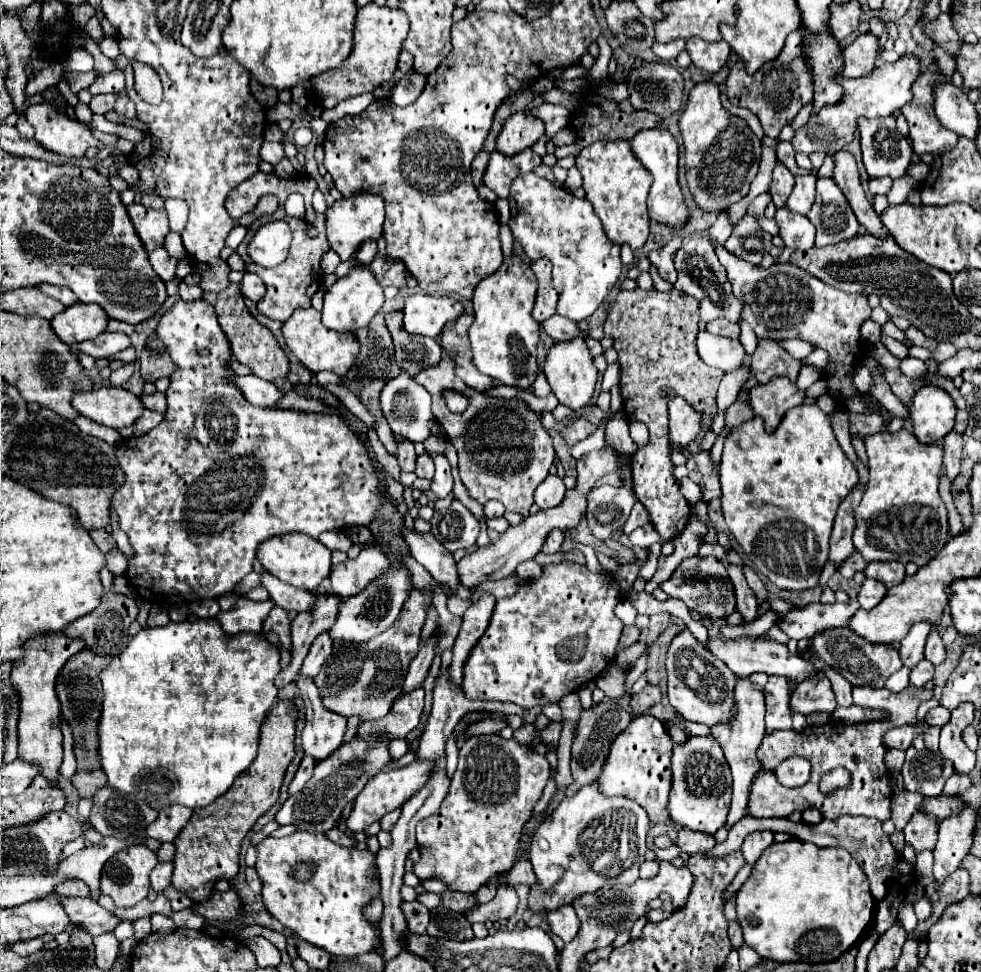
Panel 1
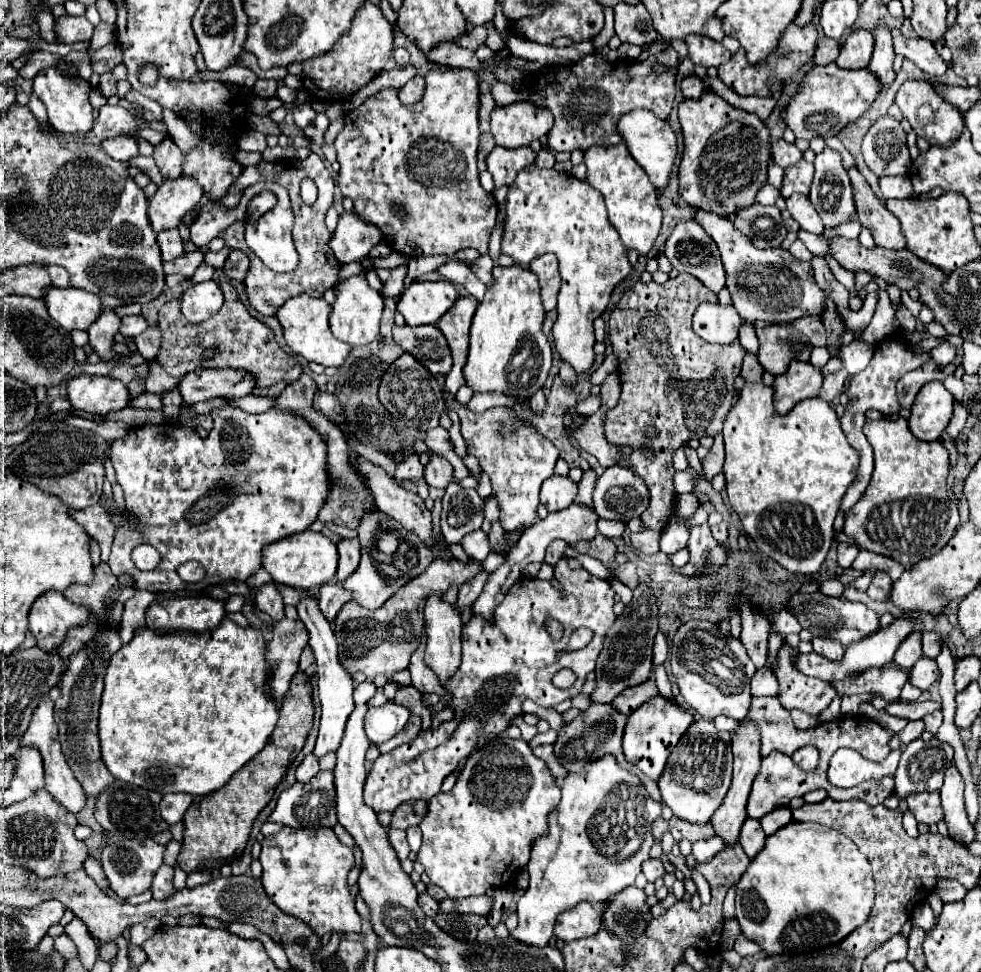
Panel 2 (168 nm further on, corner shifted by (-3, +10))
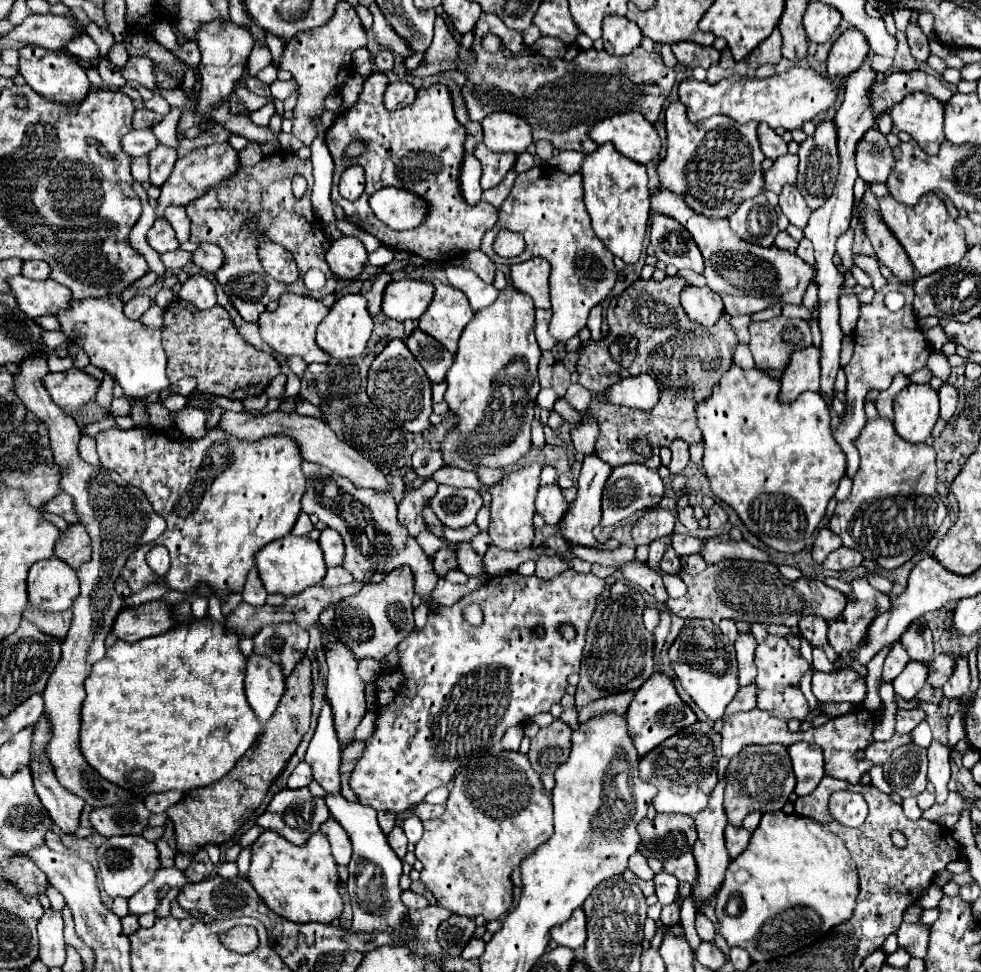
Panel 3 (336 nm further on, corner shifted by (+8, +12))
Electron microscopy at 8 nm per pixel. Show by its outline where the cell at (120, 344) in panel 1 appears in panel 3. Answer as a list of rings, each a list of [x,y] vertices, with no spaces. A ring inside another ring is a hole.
[[[134,296],[126,306],[124,306],[124,314],[130,318],[130,320],[138,320],[148,308],[150,308],[150,298],[148,296]]]

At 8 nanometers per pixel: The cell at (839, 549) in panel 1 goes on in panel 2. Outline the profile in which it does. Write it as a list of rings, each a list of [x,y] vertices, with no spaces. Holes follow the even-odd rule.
[[[897,330],[893,336],[889,336],[889,342],[879,342],[877,348],[875,348],[875,354],[869,362],[869,366],[855,374],[851,384],[849,384],[849,390],[847,390],[847,396],[849,396],[849,402],[847,402],[847,410],[845,410],[845,416],[841,418],[841,428],[849,440],[849,444],[859,452],[859,458],[861,458],[861,464],[859,464],[859,472],[857,472],[857,478],[853,480],[853,484],[849,486],[843,502],[841,502],[841,512],[849,512],[851,506],[863,496],[869,480],[871,480],[871,474],[873,474],[873,450],[871,450],[871,444],[867,442],[865,434],[863,434],[863,424],[865,424],[865,412],[869,408],[881,408],[881,404],[889,404],[891,408],[891,414],[899,412],[899,402],[897,402],[897,396],[895,396],[895,384],[897,380],[915,370],[917,366],[925,364],[925,360],[929,358],[929,354],[921,352],[921,354],[913,354],[907,344],[903,342],[903,336],[901,336],[901,330]]]

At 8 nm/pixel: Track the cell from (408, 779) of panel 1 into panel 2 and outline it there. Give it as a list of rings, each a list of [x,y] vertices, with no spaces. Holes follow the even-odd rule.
[[[561,558],[553,570],[553,580],[539,580],[539,578],[519,578],[507,592],[505,600],[495,608],[493,622],[485,618],[471,618],[467,626],[463,626],[461,644],[463,644],[463,660],[457,670],[457,674],[445,684],[447,690],[453,692],[453,722],[445,722],[439,728],[431,728],[427,732],[419,732],[419,736],[403,744],[389,754],[381,754],[375,762],[371,772],[367,774],[365,782],[365,804],[373,808],[375,812],[393,812],[399,804],[407,800],[431,800],[439,790],[447,774],[453,770],[459,770],[465,762],[465,758],[475,750],[477,740],[481,734],[487,734],[489,738],[497,738],[503,734],[503,730],[509,726],[511,716],[521,714],[521,702],[525,698],[531,698],[543,708],[553,708],[555,704],[569,700],[581,692],[581,686],[585,684],[585,676],[595,670],[597,654],[601,652],[601,642],[605,640],[605,634],[609,626],[613,626],[613,606],[615,606],[615,590],[611,584],[603,578],[597,578],[589,574],[577,558]],[[547,618],[557,620],[563,626],[563,638],[553,640],[547,632]],[[577,628],[589,628],[593,630],[591,642],[581,650],[567,650],[567,642],[571,634]],[[571,668],[577,674],[577,682],[569,690],[559,690],[551,684],[551,678],[561,670]]]

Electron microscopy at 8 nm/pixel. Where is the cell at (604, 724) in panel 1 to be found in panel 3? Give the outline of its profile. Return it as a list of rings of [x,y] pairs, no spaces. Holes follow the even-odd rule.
[[[554,720],[550,726],[540,728],[540,732],[530,740],[530,764],[534,772],[554,774],[556,768],[568,758],[570,754],[570,736],[572,728],[562,720]]]

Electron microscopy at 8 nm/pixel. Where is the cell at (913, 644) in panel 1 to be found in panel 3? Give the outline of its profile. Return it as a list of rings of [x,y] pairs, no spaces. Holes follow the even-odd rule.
[[[900,642],[894,644],[892,650],[890,650],[890,654],[886,656],[886,662],[884,662],[882,682],[892,682],[892,680],[904,670],[904,666],[906,666],[908,662],[910,662],[910,658],[908,658],[908,654],[904,652],[902,644],[900,644]]]

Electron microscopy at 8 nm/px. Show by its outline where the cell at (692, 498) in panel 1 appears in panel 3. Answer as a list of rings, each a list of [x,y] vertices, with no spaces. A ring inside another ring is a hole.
[[[626,464],[614,468],[610,474],[606,488],[604,488],[604,498],[602,498],[602,526],[612,526],[620,520],[630,518],[636,512],[644,512],[648,508],[656,508],[662,500],[664,494],[664,482],[658,476],[656,470],[646,468],[644,464]]]

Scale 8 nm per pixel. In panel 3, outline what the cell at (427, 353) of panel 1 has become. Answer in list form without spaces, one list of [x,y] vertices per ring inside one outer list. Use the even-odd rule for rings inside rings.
[[[414,330],[410,338],[406,338],[406,346],[418,358],[422,368],[426,370],[430,382],[442,382],[448,368],[452,366],[454,354],[450,354],[438,340],[430,338],[422,330]]]

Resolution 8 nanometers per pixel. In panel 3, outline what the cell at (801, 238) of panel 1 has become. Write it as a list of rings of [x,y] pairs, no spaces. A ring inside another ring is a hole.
[[[788,184],[786,188],[782,188],[780,208],[782,208],[782,214],[790,220],[790,224],[794,224],[798,228],[806,228],[806,220],[810,218],[812,210],[808,208],[806,200],[800,196],[800,192],[794,184]]]

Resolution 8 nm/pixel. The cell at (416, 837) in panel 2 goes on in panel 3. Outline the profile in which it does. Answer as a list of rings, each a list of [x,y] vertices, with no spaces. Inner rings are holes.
[[[412,816],[412,818],[408,818],[408,820],[402,824],[402,828],[404,828],[406,836],[408,836],[408,842],[416,844],[416,842],[422,838],[422,832],[424,832],[424,828],[422,828],[422,822],[420,822],[420,818],[418,818],[418,816]]]

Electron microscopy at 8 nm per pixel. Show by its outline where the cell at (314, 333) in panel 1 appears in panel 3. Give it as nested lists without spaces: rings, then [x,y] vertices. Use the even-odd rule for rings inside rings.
[[[282,294],[278,308],[274,312],[262,312],[258,326],[260,326],[260,336],[262,340],[276,350],[278,354],[284,356],[300,356],[304,358],[306,364],[310,362],[328,362],[330,356],[326,356],[326,352],[320,352],[314,336],[316,336],[316,328],[318,324],[326,318],[328,308],[310,296],[298,296],[298,294]]]

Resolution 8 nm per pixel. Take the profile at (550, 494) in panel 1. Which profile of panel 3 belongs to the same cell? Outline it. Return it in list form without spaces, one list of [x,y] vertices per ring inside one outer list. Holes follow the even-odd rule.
[[[548,484],[542,486],[538,490],[538,498],[536,498],[536,512],[544,518],[544,522],[552,528],[558,528],[558,524],[562,522],[562,516],[568,510],[568,502],[560,492],[558,484]]]

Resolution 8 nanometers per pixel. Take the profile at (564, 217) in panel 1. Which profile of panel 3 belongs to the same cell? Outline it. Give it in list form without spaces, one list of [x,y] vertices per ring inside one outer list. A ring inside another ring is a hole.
[[[538,166],[518,174],[510,196],[500,206],[498,222],[486,232],[480,248],[496,264],[512,266],[522,262],[522,256],[542,256],[550,262],[550,298],[554,312],[550,334],[558,342],[570,340],[586,326],[588,312],[610,294],[616,282],[614,256],[594,234],[582,196],[582,176],[578,172],[566,174],[552,166]],[[502,228],[524,236],[526,248],[520,256],[502,258],[494,252],[494,240]]]

